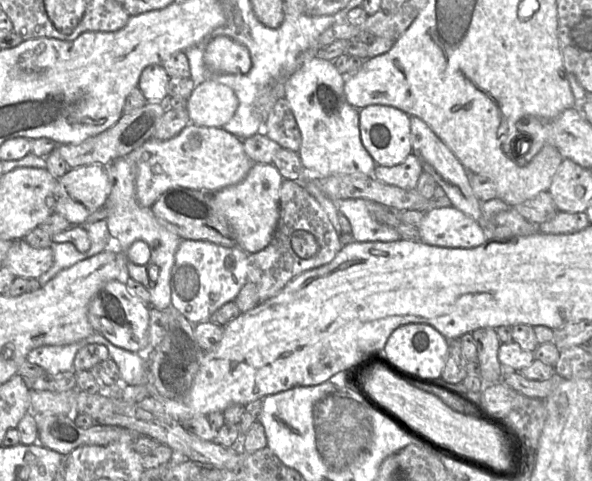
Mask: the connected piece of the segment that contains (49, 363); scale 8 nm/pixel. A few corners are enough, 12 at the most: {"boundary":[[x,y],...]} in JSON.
{"boundary":[[95,332],[72,344],[41,346],[26,360],[49,374],[73,371],[78,351],[105,344]]}

